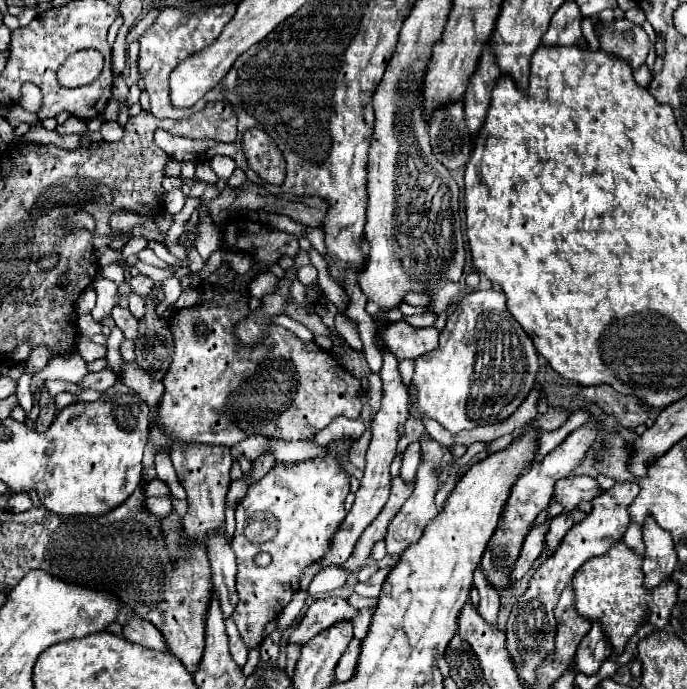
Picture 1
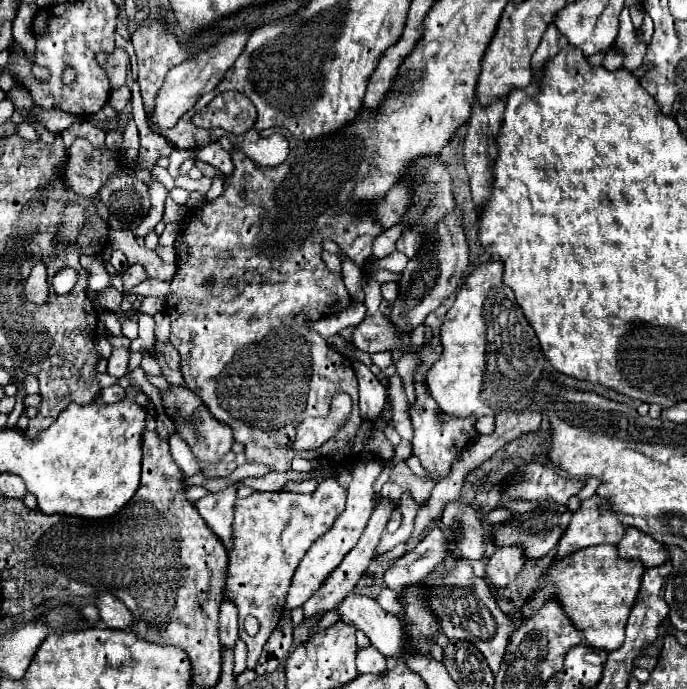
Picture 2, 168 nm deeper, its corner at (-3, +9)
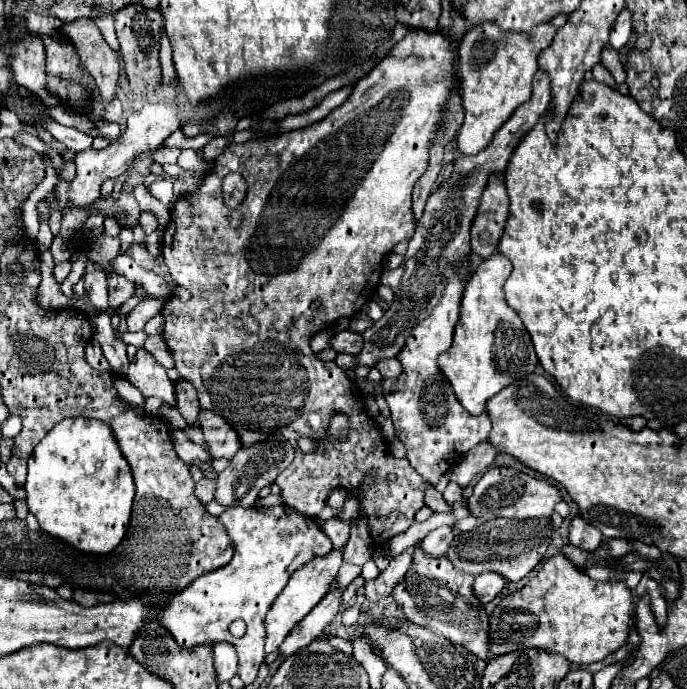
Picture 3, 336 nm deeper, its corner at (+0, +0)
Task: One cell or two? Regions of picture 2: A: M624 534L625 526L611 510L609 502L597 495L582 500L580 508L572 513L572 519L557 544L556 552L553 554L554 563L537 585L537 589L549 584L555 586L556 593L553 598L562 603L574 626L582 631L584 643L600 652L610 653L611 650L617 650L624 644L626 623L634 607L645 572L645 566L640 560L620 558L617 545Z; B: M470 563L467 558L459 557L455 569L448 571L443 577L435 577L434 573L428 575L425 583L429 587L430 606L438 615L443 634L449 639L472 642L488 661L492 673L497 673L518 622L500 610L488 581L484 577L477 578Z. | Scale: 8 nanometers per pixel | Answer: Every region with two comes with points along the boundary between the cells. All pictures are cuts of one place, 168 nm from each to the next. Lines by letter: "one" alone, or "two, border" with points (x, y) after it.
A: two, border (616, 545), (602, 543), (583, 547), (567, 556), (554, 560)
B: one

